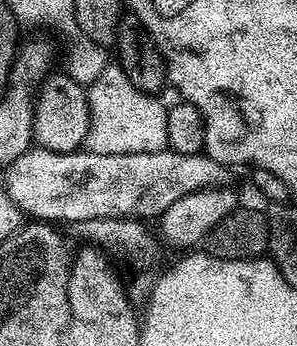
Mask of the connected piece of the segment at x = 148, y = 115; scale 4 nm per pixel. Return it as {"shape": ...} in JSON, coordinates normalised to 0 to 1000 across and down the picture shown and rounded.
{"shape":[[[360,185],[347,208],[293,251],[300,275],[300,393],[293,431],[323,445],[451,445],[455,439],[522,439],[566,425],[562,306],[539,295],[529,272],[471,260],[428,231],[428,208],[401,185]]]}

